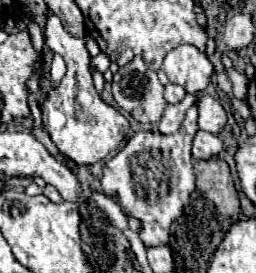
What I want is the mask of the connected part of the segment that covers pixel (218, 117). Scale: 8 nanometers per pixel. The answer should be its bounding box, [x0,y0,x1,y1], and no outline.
[196,94,226,134]

